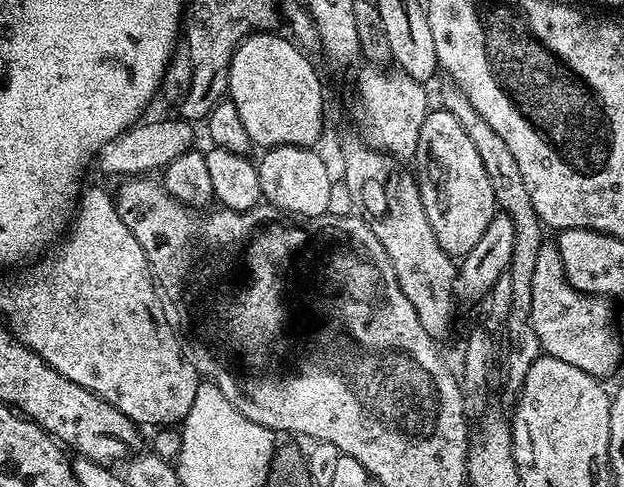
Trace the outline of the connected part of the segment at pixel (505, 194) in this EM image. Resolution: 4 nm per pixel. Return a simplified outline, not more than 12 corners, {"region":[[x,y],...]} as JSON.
{"region":[[455,80],[439,95],[477,148],[498,210],[513,219],[503,359],[511,395],[542,354],[532,327],[543,224],[516,159]]}

